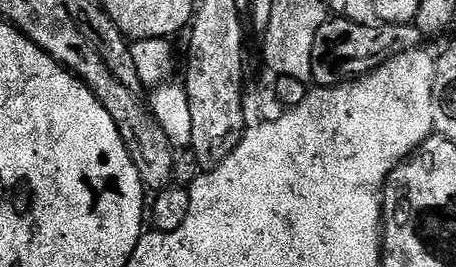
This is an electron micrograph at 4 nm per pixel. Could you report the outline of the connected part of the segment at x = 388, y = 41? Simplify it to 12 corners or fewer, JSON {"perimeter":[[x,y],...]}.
{"perimeter":[[330,18],[312,82],[337,87],[422,46],[416,25]]}

